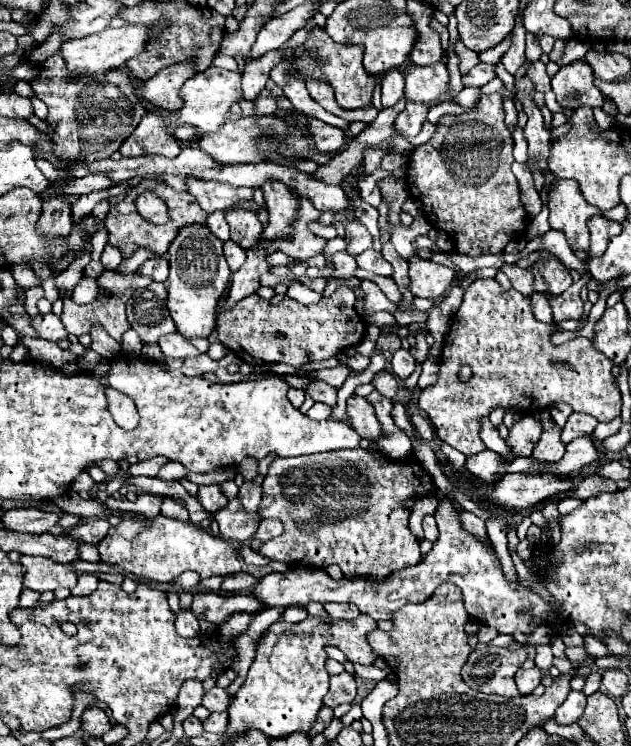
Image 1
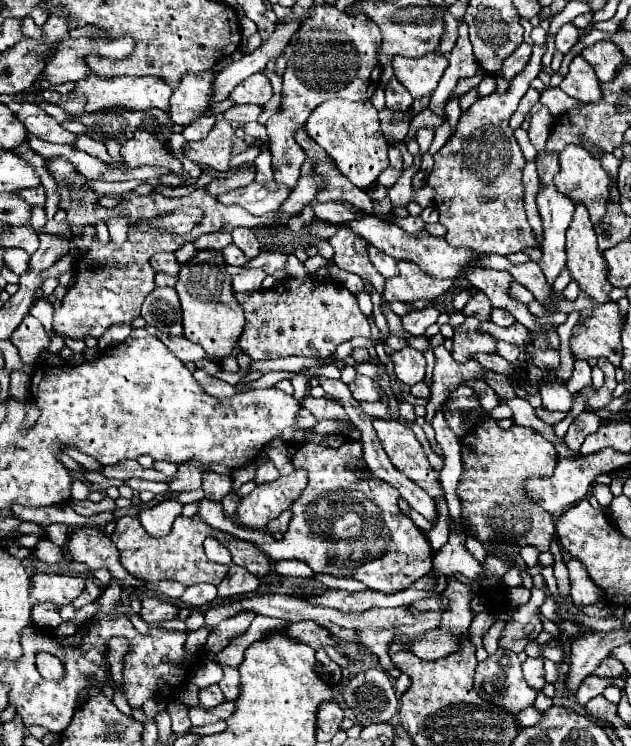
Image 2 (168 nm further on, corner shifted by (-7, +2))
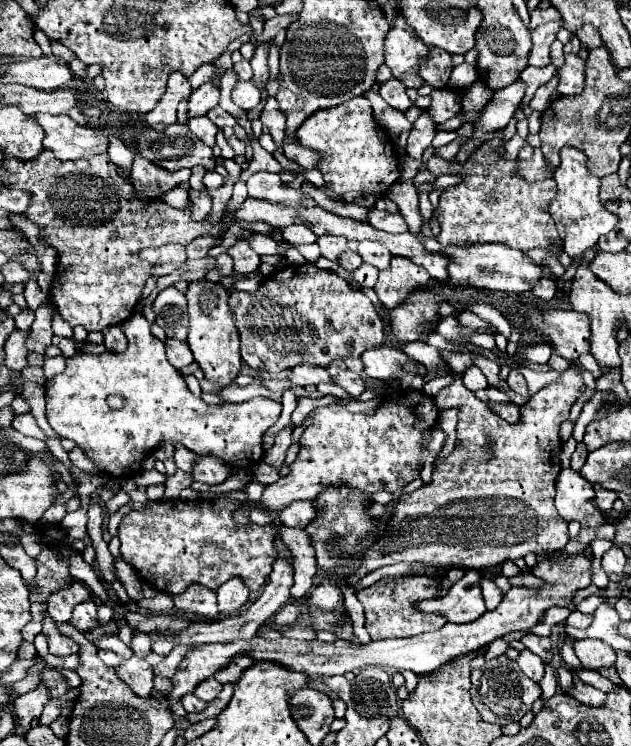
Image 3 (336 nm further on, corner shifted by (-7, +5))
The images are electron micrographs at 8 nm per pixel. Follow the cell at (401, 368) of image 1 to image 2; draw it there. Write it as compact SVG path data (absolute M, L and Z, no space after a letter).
M406 346L404 350L398 350L392 354L392 362L394 362L394 374L396 374L398 382L414 386L416 382L424 380L426 360L424 360L422 352Z

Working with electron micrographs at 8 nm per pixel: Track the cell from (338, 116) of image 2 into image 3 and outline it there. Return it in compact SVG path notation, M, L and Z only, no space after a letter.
M354 97L352 101L334 109L324 109L312 115L300 125L296 143L320 153L322 161L318 171L326 181L326 187L336 193L382 193L400 179L400 159L388 134L372 117L372 107L366 97Z

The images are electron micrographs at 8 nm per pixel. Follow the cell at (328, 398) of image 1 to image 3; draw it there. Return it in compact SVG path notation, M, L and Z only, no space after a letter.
M298 365L290 371L288 381L294 387L308 387L308 385L318 385L322 381L330 383L330 375L326 373L326 369L320 367L310 367L310 365Z

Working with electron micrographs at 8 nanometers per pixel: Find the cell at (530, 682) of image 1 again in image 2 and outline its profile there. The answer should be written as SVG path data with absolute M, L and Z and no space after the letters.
M528 658L522 664L522 672L524 672L524 680L534 688L534 690L542 690L546 684L544 678L544 664L540 658Z

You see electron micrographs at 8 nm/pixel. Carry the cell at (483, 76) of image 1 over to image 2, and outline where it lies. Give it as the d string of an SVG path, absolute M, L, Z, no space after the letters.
M520 44L508 58L504 58L502 66L500 66L500 74L494 76L494 78L506 78L506 80L512 80L528 62L532 54L532 46L528 44Z

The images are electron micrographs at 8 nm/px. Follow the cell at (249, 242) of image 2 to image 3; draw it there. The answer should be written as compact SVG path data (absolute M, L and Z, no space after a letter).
M240 239L236 245L232 245L228 249L228 255L234 261L234 273L238 277L252 277L250 273L256 273L258 265L260 265L260 257L254 253L254 249L244 239Z

